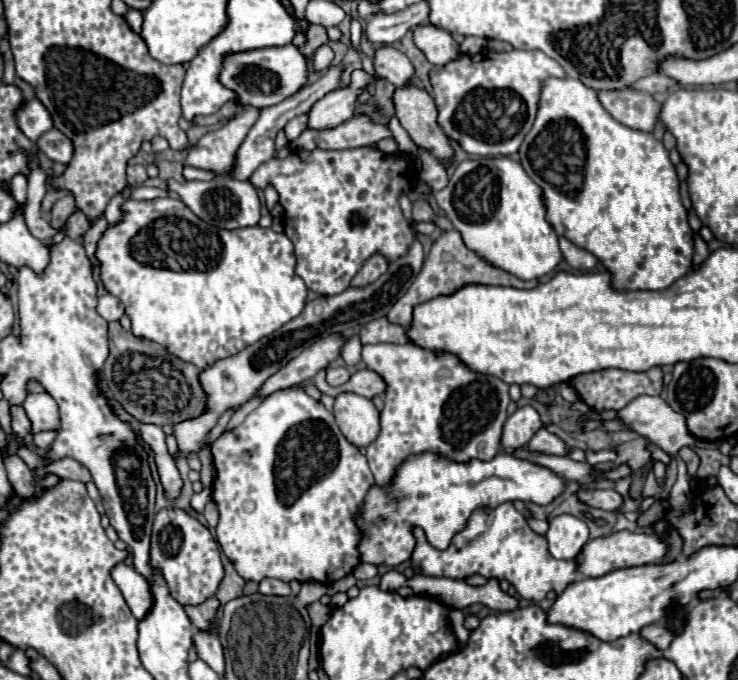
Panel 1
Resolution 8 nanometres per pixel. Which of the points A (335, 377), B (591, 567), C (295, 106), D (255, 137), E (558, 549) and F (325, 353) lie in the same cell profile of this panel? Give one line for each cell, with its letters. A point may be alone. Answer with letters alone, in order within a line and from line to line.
A
B
C D
E
F

